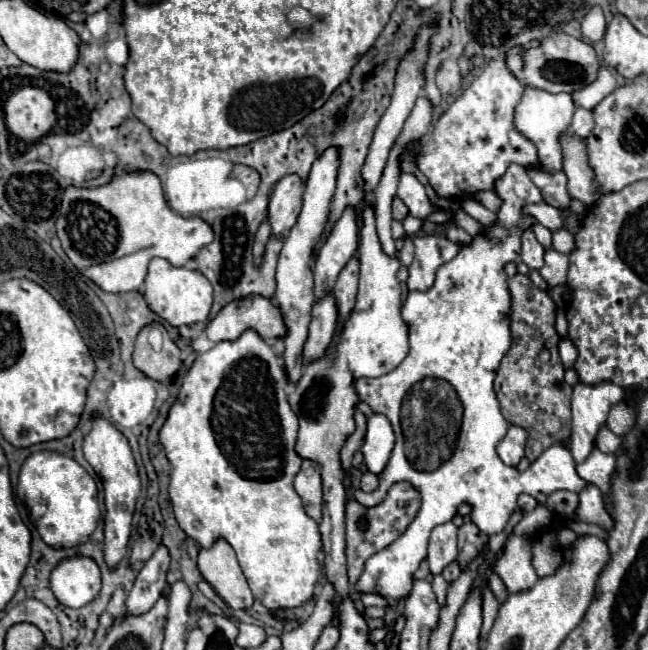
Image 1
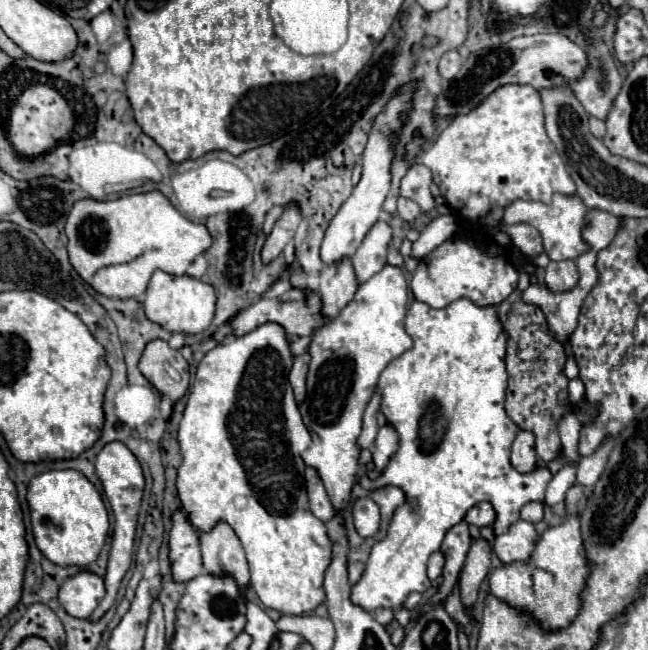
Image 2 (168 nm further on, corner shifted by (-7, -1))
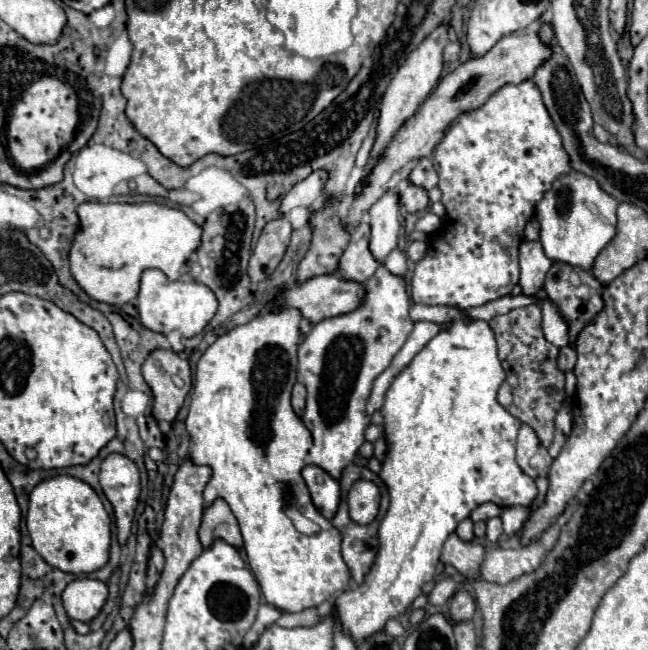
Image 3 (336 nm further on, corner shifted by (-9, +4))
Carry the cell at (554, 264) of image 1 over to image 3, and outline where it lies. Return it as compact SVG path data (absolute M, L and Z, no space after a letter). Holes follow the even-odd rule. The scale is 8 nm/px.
M554 262L550 272L546 274L546 282L544 282L546 294L552 302L558 304L562 316L568 320L570 324L570 346L576 340L578 332L594 318L594 314L598 314L604 306L602 302L602 284L586 270L580 270L576 266L568 266L564 262Z

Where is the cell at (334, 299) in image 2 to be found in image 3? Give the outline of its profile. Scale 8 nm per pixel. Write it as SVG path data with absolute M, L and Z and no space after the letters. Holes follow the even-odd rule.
M362 220L358 226L350 230L350 244L340 258L336 276L348 282L364 284L374 274L374 270L380 264L374 260L374 256L368 250L368 236L370 236L370 224L366 220Z

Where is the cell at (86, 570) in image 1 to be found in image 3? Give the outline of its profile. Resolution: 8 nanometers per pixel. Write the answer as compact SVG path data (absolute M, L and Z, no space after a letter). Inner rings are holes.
M76 578L62 594L64 608L72 620L90 622L108 598L108 586L96 578Z

